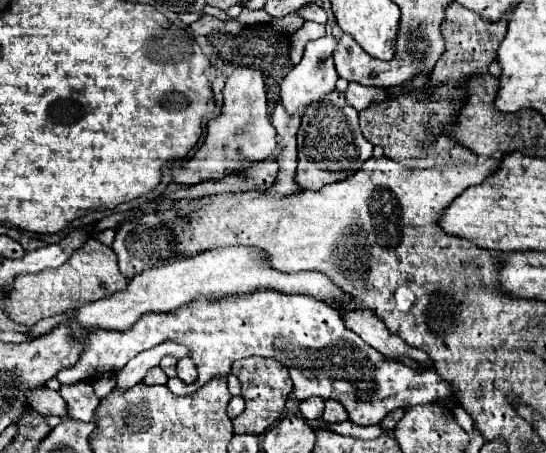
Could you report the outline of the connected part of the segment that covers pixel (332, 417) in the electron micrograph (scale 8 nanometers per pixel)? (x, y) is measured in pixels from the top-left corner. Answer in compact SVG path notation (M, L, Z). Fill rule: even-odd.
M326 401L326 409L324 409L324 415L322 419L326 423L340 423L340 421L346 421L348 419L348 413L344 411L344 407L336 401Z

